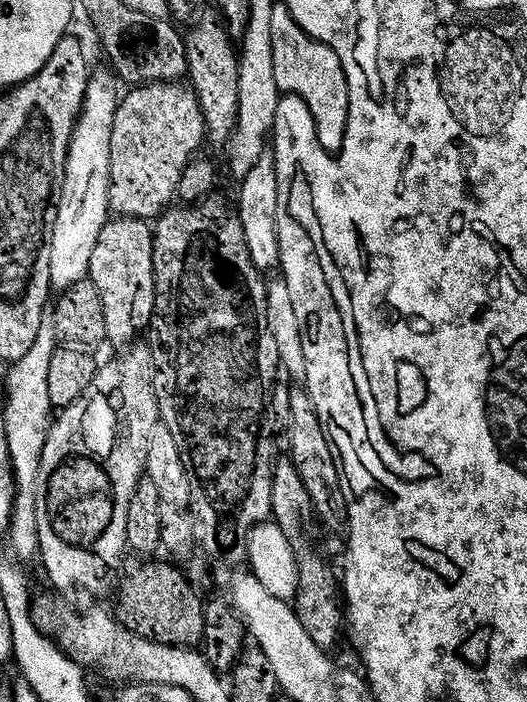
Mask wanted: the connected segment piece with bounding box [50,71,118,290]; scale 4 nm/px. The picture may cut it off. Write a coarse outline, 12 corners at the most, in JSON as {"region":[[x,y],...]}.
{"region":[[89,75],[50,234],[50,282],[87,277],[110,219],[117,81]]}

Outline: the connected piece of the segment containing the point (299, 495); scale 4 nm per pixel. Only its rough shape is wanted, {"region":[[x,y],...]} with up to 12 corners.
{"region":[[287,459],[271,519],[296,551],[296,616],[326,653],[342,640],[338,578],[304,537],[310,494]]}

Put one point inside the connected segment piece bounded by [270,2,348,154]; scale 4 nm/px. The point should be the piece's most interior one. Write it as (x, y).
(303, 67)

